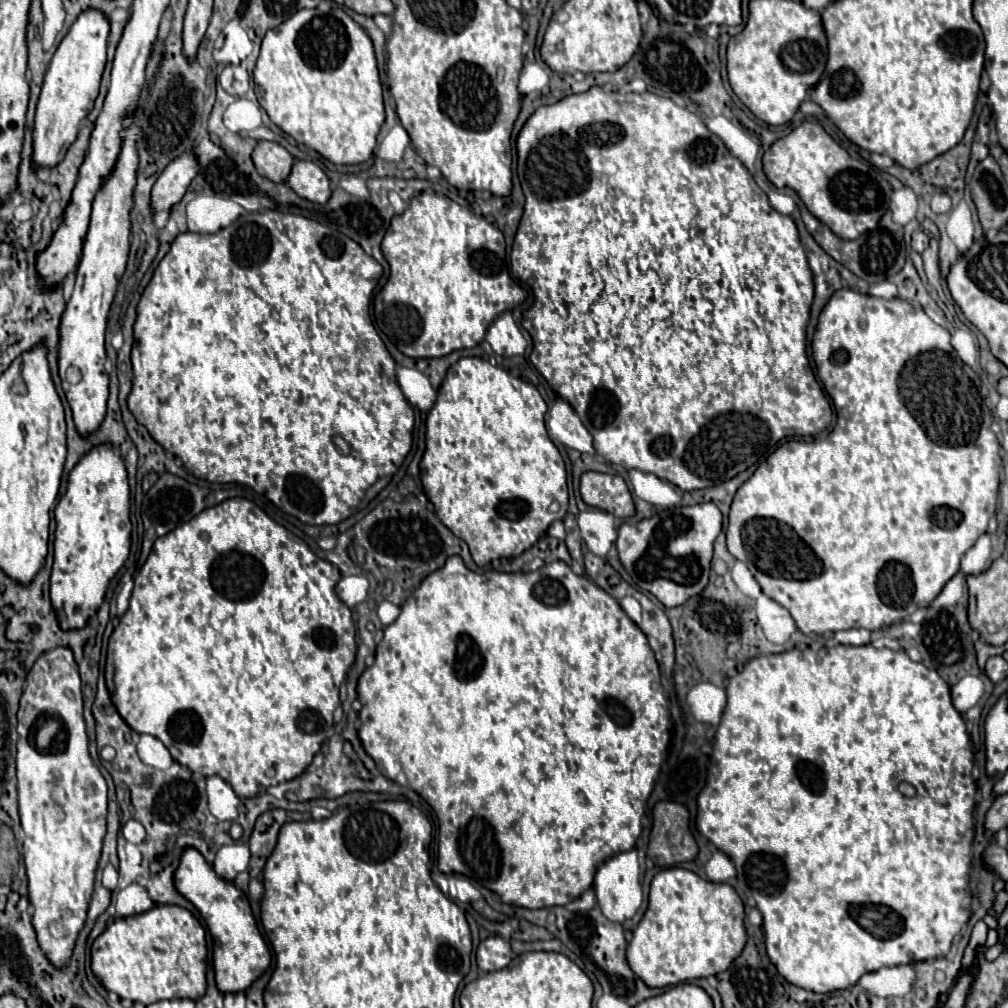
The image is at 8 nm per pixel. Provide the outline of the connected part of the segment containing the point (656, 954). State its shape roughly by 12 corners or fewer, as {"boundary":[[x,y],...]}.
{"boundary":[[674,866],[652,878],[626,958],[664,988],[744,948],[736,890]]}

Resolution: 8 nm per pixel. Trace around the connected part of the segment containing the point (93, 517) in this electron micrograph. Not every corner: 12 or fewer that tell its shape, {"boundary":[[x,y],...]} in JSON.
{"boundary":[[110,444],[58,500],[50,600],[84,628],[130,554],[130,488]]}

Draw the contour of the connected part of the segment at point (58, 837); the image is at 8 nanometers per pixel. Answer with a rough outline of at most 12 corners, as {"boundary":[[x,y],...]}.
{"boundary":[[70,648],[18,710],[32,926],[62,970],[106,834]]}

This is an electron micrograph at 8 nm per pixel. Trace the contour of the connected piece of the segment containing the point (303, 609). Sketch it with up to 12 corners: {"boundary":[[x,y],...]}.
{"boundary":[[246,498],[160,536],[112,704],[238,798],[320,752],[340,572]]}

